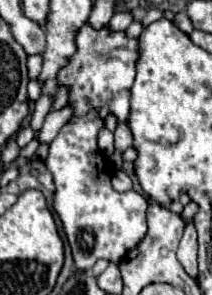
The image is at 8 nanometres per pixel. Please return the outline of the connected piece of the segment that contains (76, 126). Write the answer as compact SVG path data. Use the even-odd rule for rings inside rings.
M89 23L77 31L75 45L75 55L57 73L57 85L69 89L73 115L49 143L45 165L57 187L53 207L63 221L75 265L87 271L101 257L119 263L147 235L147 197L133 189L125 193L115 191L111 179L107 179L111 169L97 147L99 131L109 113L121 123L129 121L129 97L141 49L139 39L129 39L123 31L111 31L109 25L93 29Z

